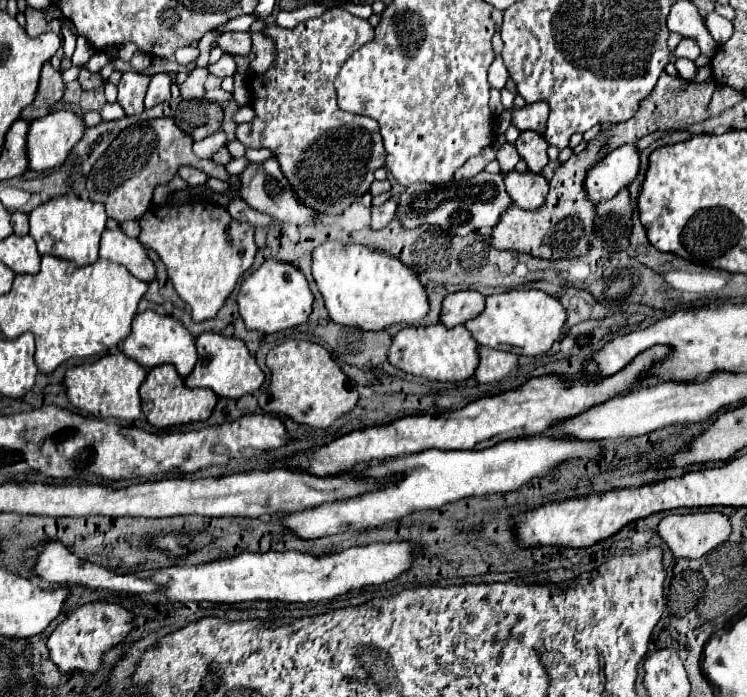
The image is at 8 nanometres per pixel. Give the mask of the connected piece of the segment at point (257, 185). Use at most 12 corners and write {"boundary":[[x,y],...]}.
{"boundary":[[275,158],[251,162],[241,198],[281,224],[311,226],[319,212],[295,196]]}

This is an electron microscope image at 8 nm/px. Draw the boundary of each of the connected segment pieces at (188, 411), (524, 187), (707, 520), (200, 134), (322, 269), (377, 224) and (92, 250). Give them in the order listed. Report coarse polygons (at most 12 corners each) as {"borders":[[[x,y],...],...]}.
{"borders":[[[163,364],[147,372],[141,406],[157,428],[203,422],[217,396],[191,390]],[[533,172],[505,176],[513,204],[539,210],[549,182]],[[721,512],[665,516],[657,526],[675,558],[701,558],[731,534]],[[183,100],[175,122],[193,140],[219,132],[217,102]],[[325,242],[313,278],[335,324],[379,332],[429,314],[417,274]],[[393,200],[371,210],[371,228],[385,228],[395,218]],[[51,198],[29,214],[39,254],[89,266],[105,208]]]}

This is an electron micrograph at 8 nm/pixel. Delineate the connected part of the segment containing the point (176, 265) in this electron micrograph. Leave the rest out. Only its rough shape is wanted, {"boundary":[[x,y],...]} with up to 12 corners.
{"boundary":[[219,204],[153,206],[159,254],[195,322],[215,318],[257,252]]}

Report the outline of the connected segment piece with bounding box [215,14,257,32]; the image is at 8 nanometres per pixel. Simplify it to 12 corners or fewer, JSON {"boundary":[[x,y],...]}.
{"boundary":[[253,14],[237,16],[217,32],[249,30],[257,18]]}

